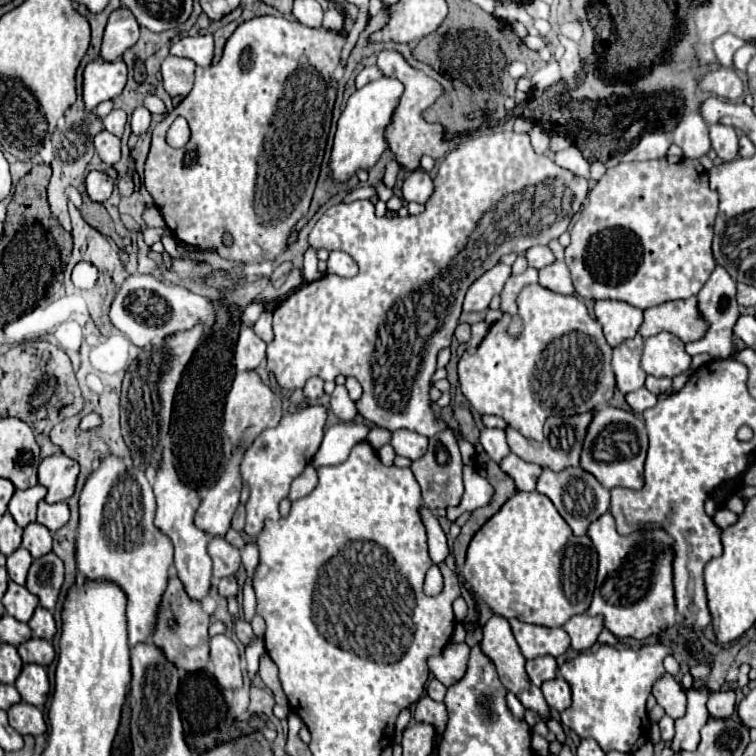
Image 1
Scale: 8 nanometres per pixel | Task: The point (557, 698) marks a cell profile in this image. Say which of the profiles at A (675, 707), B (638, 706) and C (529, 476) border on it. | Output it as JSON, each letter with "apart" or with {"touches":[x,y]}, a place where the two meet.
{"A":"apart","B":{"touches":[570,692]},"C":"apart"}

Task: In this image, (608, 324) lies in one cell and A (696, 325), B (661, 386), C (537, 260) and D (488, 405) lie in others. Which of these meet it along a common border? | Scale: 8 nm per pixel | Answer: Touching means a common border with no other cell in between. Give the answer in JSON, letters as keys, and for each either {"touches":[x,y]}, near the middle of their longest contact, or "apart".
{"A":{"touches":[641,322]},"B":"apart","C":"apart","D":{"touches":[603,332]}}

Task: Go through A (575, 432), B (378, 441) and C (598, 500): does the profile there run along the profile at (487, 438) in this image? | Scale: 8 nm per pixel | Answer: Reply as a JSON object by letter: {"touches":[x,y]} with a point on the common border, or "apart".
{"A":{"touches":[506,442]},"B":"apart","C":"apart"}

